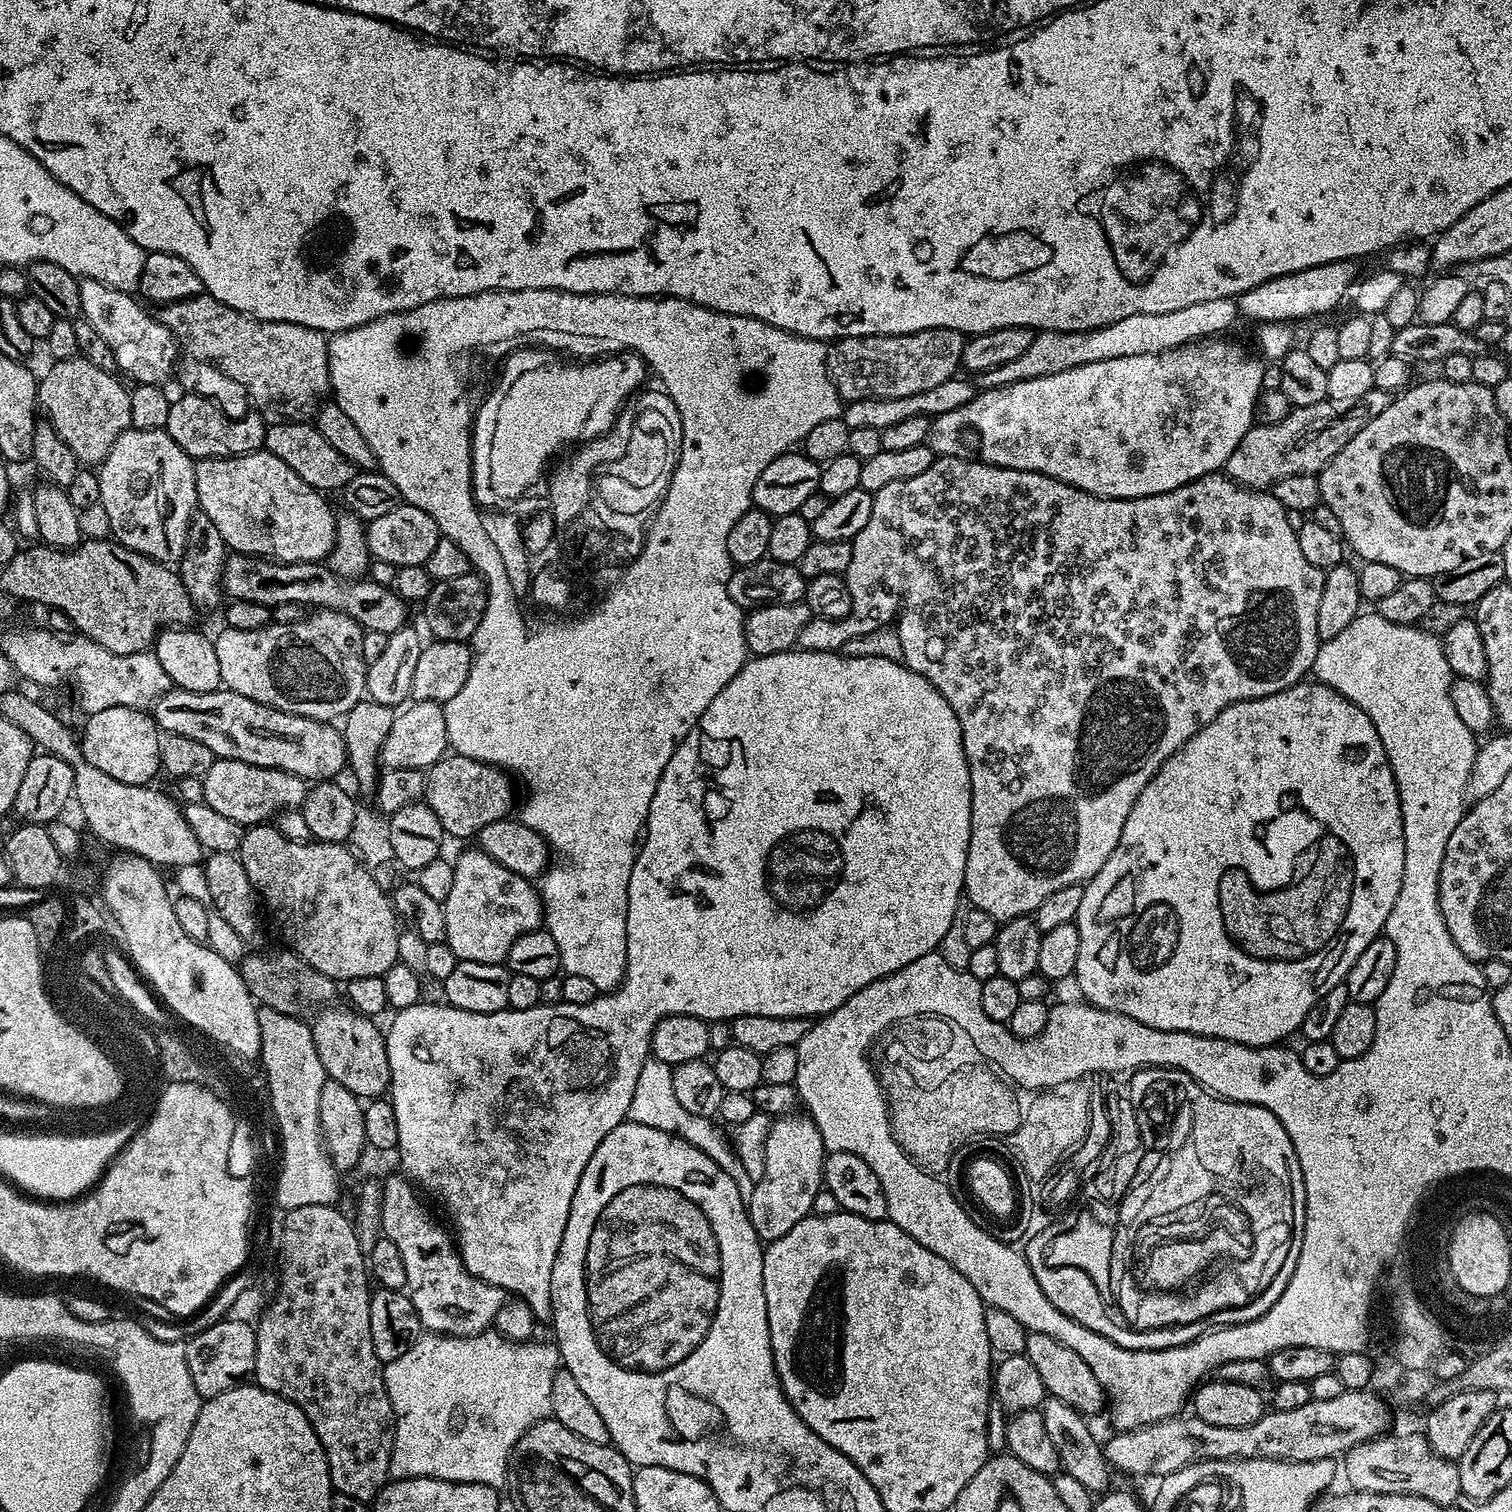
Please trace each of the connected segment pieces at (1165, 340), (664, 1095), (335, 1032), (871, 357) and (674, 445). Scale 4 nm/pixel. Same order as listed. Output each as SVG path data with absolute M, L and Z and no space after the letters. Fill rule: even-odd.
M1215 299L1213 302L1198 302L1186 306L1183 310L1172 310L1165 314L1133 314L1130 318L1121 318L1119 322L1110 322L1110 326L1102 326L1094 330L1081 332L1042 332L1037 331L1032 337L1030 346L1014 362L1006 362L1003 366L994 366L994 370L981 372L978 384L981 389L997 388L1014 382L1022 382L1030 378L1042 378L1046 374L1062 374L1062 370L1074 370L1074 366L1086 366L1090 362L1107 362L1110 358L1126 358L1134 354L1150 354L1164 352L1178 345L1193 343L1199 339L1213 337L1228 329L1239 319L1239 303L1235 299Z
M651 1058L644 1063L642 1074L638 1074L638 1086L634 1086L634 1098L630 1102L627 1119L634 1124L654 1126L654 1130L669 1132L671 1136L680 1136L686 1142L690 1142L690 1146L702 1150L702 1154L706 1154L722 1170L726 1170L726 1174L730 1174L730 1178L734 1178L734 1186L738 1186L738 1194L745 1202L750 1198L753 1182L736 1156L729 1137L725 1134L723 1136L712 1125L713 1121L709 1117L690 1114L688 1110L683 1109L678 1098L674 1098L672 1068L669 1065Z
M352 1010L348 1012L319 1013L318 1019L311 1025L317 1052L321 1056L322 1066L327 1075L341 1084L345 1093L356 1098L376 1098L389 1087L388 1062L384 1055L384 1036L368 1018L358 1018Z
M927 328L901 336L847 336L835 341L828 349L828 376L841 401L866 398L910 398L953 379L961 371L965 333L949 328Z
M662 390L644 391L629 397L611 430L579 445L572 458L564 462L568 470L588 477L587 485L597 501L617 509L622 518L636 518L663 497L681 452L681 416L677 407Z

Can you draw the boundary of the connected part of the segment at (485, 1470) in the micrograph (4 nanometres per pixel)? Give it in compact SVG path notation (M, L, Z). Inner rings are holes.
M495 1330L476 1336L424 1334L410 1345L406 1354L383 1365L384 1388L388 1391L394 1421L389 1477L470 1482L499 1489L500 1483L505 1483L508 1458L518 1438L539 1420L552 1416L550 1382L562 1361L555 1343L536 1343L507 1340Z

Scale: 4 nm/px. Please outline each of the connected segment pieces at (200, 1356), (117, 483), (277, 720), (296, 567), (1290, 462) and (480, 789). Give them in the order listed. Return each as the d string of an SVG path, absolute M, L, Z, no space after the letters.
M223 1318L209 1329L189 1335L184 1344L186 1366L202 1398L217 1396L247 1381L256 1370L256 1329L244 1320Z
M131 427L121 434L118 442L114 442L110 454L99 465L98 475L102 486L99 504L104 507L106 514L110 514L111 535L116 543L125 544L138 554L169 566L180 561L188 549L188 531L192 517L198 512L196 465L193 457L186 455L182 446L178 446L178 442L174 442L174 438L170 438L164 428L142 430Z
M173 687L166 694L162 694L162 698L158 698L154 705L154 719L157 728L165 733L171 734L173 737L182 736L186 739L192 739L194 742L205 744L213 751L216 758L222 760L237 760L238 762L250 762L254 766L266 766L267 768L277 768L278 770L286 770L295 776L303 776L305 781L317 782L320 780L330 780L339 777L339 772L346 768L346 753L344 751L344 738L341 729L335 723L325 722L322 720L311 720L305 716L300 716L296 712L286 712L282 708L272 708L268 704L262 702L254 702L254 698L246 698L237 692L227 690L217 690L214 692L187 692L185 688Z
M232 554L224 566L222 588L227 595L229 592L232 600L249 600L269 606L316 604L320 608L333 608L336 612L345 612L370 632L391 634L409 623L409 605L391 586L370 578L337 576L324 562L282 564L262 556Z
M1373 386L1359 402L1351 405L1352 411L1338 420L1314 431L1308 432L1309 413L1304 410L1292 410L1286 418L1273 424L1257 423L1242 438L1242 442L1230 454L1226 465L1227 475L1237 484L1243 484L1253 490L1268 490L1282 478L1291 476L1316 476L1338 455L1360 430L1367 426L1394 399L1393 393L1384 386Z
M448 754L427 769L424 777L422 800L433 811L438 818L441 829L447 835L449 832L452 836L468 836L468 838L472 838L475 837L476 833L480 832L482 826L486 826L495 820L503 820L509 815L508 807L512 804L512 788L508 785L507 778L509 779L501 769L493 765L483 764L465 756Z

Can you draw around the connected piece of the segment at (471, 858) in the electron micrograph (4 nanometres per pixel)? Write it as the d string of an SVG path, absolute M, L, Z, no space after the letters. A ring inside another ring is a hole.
M473 850L455 857L454 884L442 901L445 934L443 942L453 951L457 961L500 964L518 937L535 932L542 924L540 894L527 879L510 870L484 852Z

